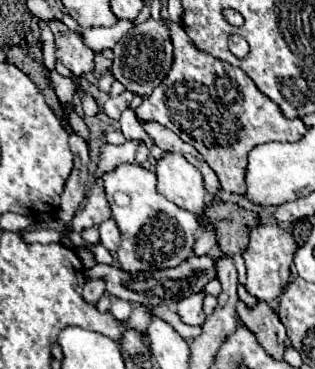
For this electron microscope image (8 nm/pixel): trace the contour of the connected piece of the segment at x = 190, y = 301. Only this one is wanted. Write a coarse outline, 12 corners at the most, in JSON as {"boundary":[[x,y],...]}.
{"boundary":[[206,292],[190,294],[178,302],[186,324],[204,324],[202,300]]}

